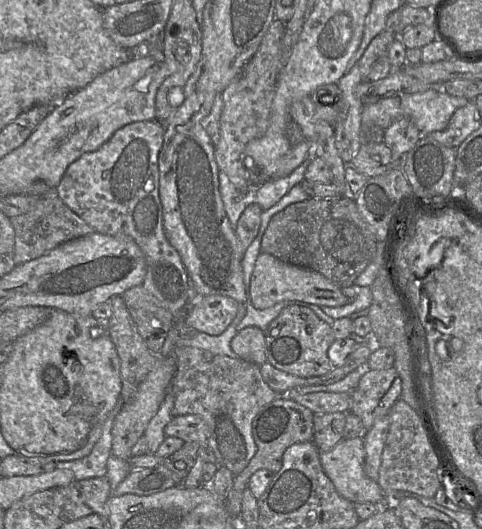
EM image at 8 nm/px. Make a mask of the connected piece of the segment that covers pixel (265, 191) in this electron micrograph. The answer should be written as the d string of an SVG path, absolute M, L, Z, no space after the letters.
M309 160L304 161L291 174L278 179L270 179L263 183L254 183L253 189L248 192L250 200L257 203L263 211L274 206L291 188L304 180L304 174Z

